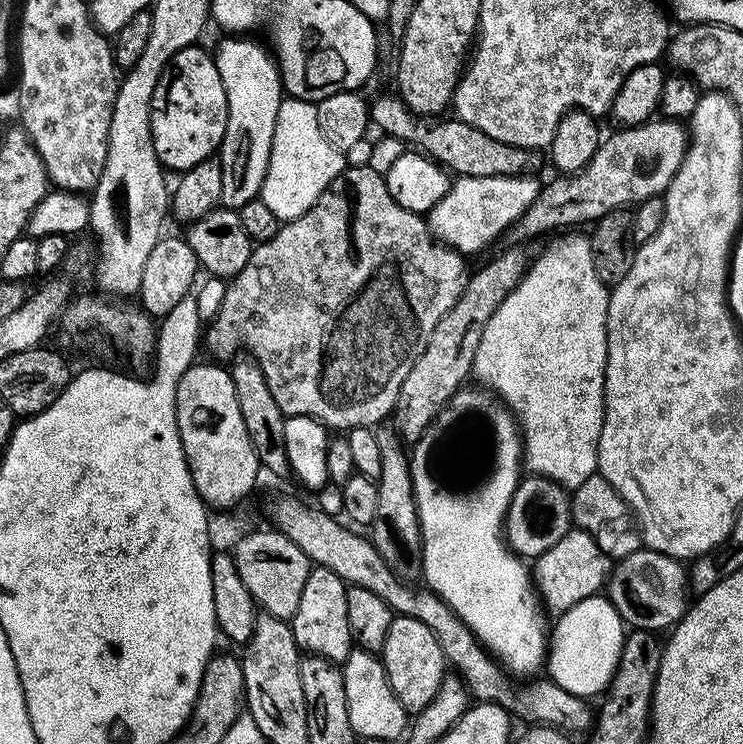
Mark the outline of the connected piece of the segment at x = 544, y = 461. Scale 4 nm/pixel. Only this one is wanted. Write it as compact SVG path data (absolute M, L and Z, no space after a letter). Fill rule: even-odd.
M564 234L561 240L556 240L540 257L533 259L529 263L527 272L522 279L518 282L516 286L509 292L509 296L505 298L497 310L494 311L493 316L488 322L486 322L484 329L480 332L478 339L475 341L476 348L474 348L474 358L472 364L472 372L474 376L480 380L479 383L483 387L493 391L501 400L507 404L508 408L512 411L512 415L516 417L516 423L520 426L520 431L522 433L522 443L524 445L524 455L522 457L522 464L529 473L544 476L547 480L554 480L557 484L563 486L563 488L569 490L575 490L578 486L582 486L582 482L586 482L586 478L597 475L598 469L596 463L598 462L598 438L602 434L602 426L604 425L604 379L606 378L606 362L608 361L608 298L610 295L609 285L602 282L602 278L598 278L598 270L594 270L594 258L592 257L592 241L587 235L584 236L570 236L574 234Z

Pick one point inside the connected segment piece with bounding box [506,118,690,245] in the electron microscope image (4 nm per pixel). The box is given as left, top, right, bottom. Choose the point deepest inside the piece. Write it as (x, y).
(635, 164)

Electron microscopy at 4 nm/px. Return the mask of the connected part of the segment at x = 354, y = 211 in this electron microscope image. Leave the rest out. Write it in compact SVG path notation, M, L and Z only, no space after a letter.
M348 166L341 176L334 178L334 182L330 182L328 189L320 195L318 202L314 202L314 206L310 206L310 210L306 210L306 214L281 223L278 234L274 234L274 238L253 247L250 262L246 262L246 270L232 277L227 285L221 308L207 325L202 336L202 344L205 349L208 347L208 352L212 355L209 357L216 362L231 361L239 353L236 352L239 348L245 348L248 351L245 353L256 361L262 374L266 374L270 394L274 394L274 402L278 402L285 417L309 416L332 430L372 428L380 424L379 420L393 415L396 399L406 376L411 372L411 367L426 350L438 322L458 302L459 296L464 292L464 286L470 277L470 269L468 270L468 264L464 260L467 259L455 248L440 243L433 236L428 229L427 219L421 213L404 209L395 201L390 190L387 189L384 174L367 166L361 166L361 168Z

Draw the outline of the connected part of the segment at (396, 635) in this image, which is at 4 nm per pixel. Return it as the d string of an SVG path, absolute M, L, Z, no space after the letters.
M393 615L390 622L390 631L386 633L386 642L382 653L386 678L398 698L402 702L405 712L415 714L430 702L434 701L435 694L443 684L446 675L446 665L442 646L430 634L430 629L418 622L418 618Z

